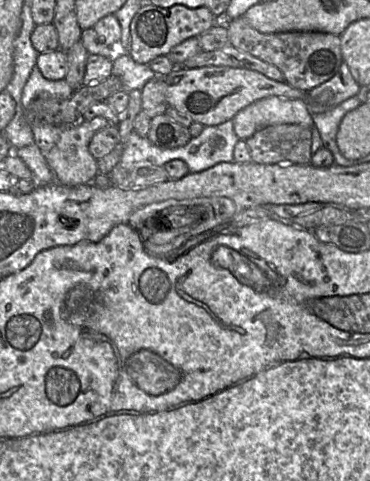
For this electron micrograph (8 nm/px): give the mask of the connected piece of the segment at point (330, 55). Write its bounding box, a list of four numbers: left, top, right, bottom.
[227,16,343,92]

